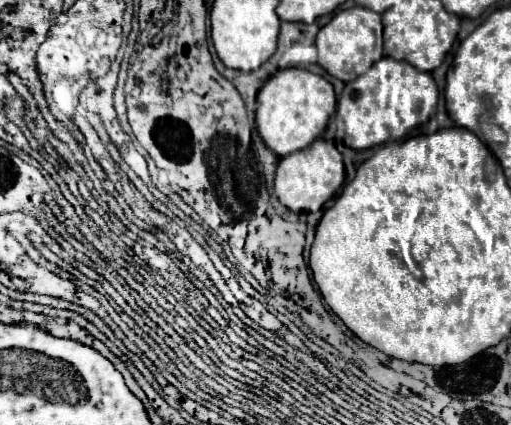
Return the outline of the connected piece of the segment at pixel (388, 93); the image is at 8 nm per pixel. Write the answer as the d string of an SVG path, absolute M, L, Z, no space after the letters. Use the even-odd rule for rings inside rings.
M383 57L367 73L345 83L336 108L336 141L351 149L369 149L405 139L417 125L427 123L436 112L438 87L429 73L405 61Z

